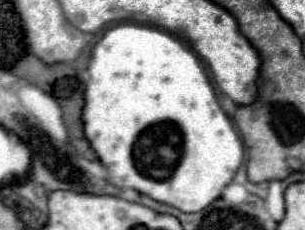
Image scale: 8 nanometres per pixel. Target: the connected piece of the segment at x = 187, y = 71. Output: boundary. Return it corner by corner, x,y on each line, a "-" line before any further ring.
123,22
117,24
109,30
105,30
105,34
101,36
101,40
93,46
89,60
87,60
87,82
85,82
85,106
83,106
83,132
85,138
89,140
91,148
95,150
97,158
101,160
105,172
107,172
107,180
109,184
115,184
117,188
133,188
141,194
151,196
157,202
175,206
183,212
201,212
203,208
207,208
211,202
215,202
223,188
233,180
237,168
243,162
243,142
231,122
231,118
223,112
223,108
219,106
213,86
209,84
209,78
205,74
205,68
201,64
201,60
197,58
197,54
183,44
179,38
171,36
169,32
155,28
155,26
141,26
141,24
133,24
133,22

